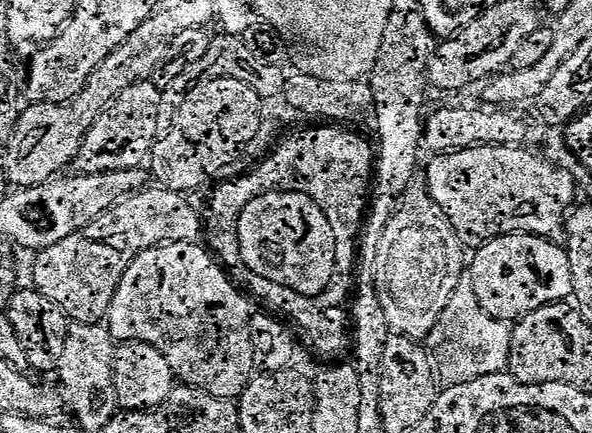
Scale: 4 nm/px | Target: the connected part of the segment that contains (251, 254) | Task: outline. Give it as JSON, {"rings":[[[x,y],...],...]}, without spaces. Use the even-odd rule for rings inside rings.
{"rings":[[[275,192],[259,196],[259,200],[251,200],[251,204],[243,208],[236,226],[235,241],[237,241],[237,250],[241,253],[241,262],[257,280],[264,280],[265,272],[277,272],[277,268],[283,262],[285,270],[301,268],[299,264],[303,264],[305,254],[331,254],[331,268],[335,268],[335,236],[331,232],[331,224],[327,224],[327,216],[323,216],[320,208],[307,196],[291,192]]]}

